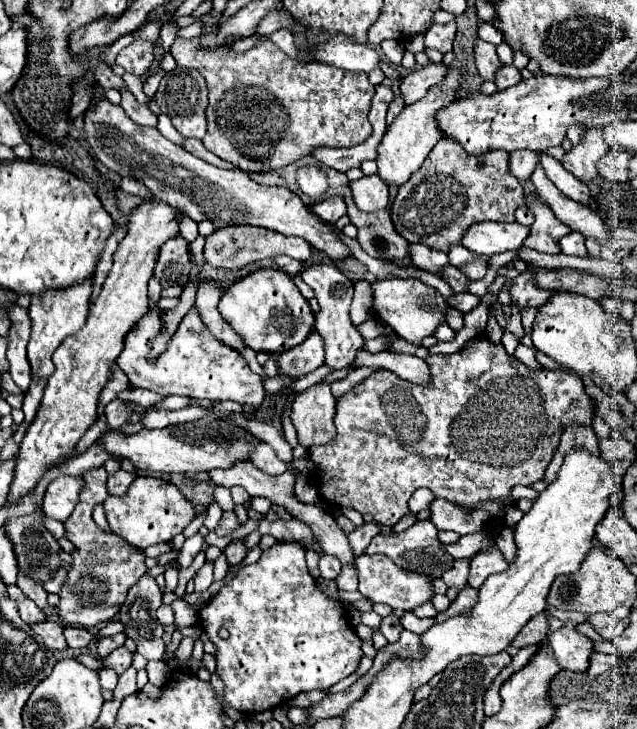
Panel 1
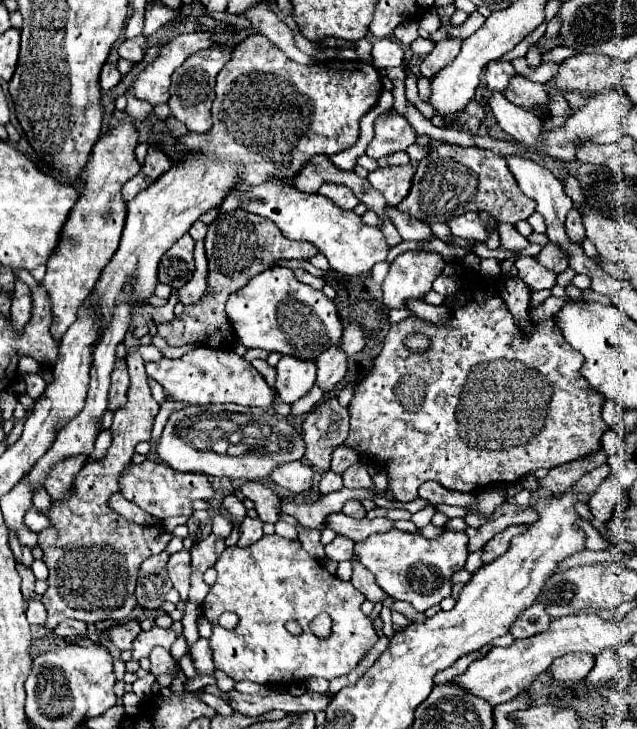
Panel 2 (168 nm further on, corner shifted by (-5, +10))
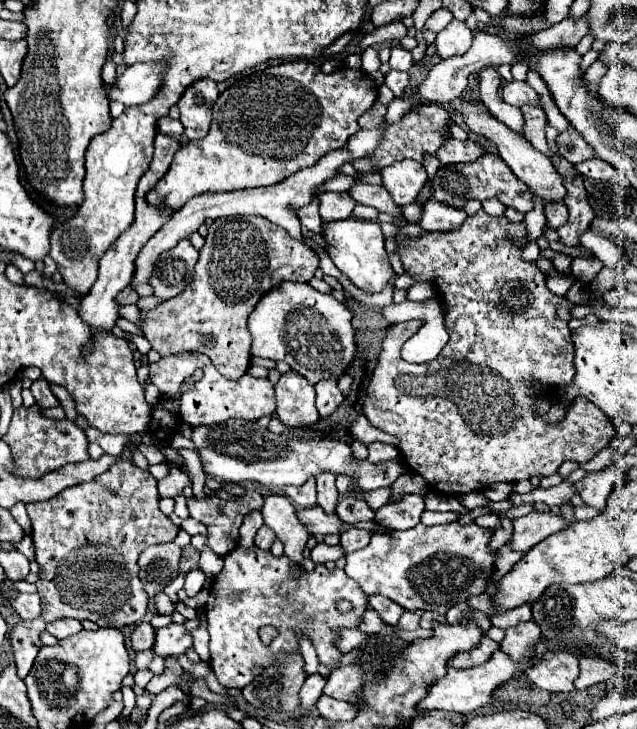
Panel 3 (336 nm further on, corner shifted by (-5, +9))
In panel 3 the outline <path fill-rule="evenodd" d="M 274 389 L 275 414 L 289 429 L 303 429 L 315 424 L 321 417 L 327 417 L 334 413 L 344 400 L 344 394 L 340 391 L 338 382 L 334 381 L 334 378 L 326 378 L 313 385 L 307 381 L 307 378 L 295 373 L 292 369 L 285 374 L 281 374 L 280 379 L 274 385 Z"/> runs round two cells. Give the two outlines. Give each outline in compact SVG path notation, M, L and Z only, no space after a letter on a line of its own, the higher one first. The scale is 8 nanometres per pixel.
M292 369L281 374L274 385L275 414L286 428L303 429L321 419L315 405L315 385Z
M326 378L315 385L315 405L321 417L327 417L335 412L344 400L338 382L334 378Z

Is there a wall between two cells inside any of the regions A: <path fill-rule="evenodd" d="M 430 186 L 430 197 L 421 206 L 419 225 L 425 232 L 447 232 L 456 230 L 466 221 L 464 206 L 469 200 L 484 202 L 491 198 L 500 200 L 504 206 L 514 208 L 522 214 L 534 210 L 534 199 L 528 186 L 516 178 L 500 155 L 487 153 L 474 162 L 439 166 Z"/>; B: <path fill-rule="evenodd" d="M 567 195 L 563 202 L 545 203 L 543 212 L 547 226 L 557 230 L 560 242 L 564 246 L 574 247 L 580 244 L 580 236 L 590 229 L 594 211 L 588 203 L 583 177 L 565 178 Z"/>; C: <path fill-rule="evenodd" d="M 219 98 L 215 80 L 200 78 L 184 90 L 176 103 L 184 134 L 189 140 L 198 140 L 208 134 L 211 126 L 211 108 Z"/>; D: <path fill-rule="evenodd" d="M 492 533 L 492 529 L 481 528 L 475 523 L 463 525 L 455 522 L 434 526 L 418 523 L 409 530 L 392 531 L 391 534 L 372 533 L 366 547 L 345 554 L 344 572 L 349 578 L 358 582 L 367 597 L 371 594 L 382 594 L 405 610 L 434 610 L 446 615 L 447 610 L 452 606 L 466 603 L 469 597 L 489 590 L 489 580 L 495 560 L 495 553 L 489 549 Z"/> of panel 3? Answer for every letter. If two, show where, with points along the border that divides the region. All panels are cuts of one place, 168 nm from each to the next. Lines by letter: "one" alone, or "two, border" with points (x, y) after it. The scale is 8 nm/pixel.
A: two, border (427, 201), (433, 199), (462, 209)
B: two, border (563, 201), (567, 207), (567, 222), (557, 230)
C: one
D: one

